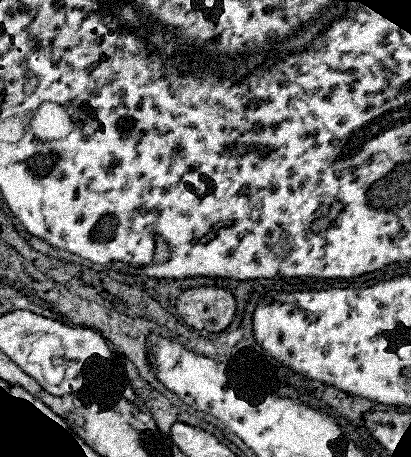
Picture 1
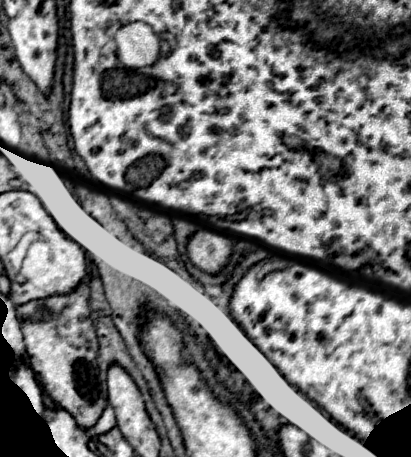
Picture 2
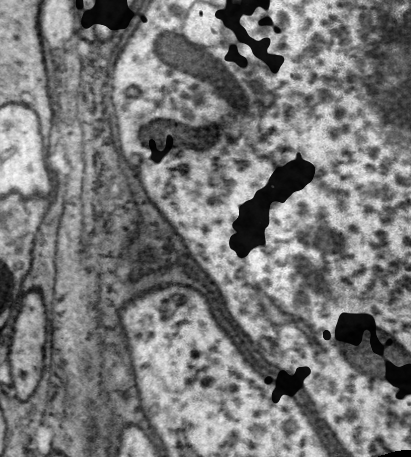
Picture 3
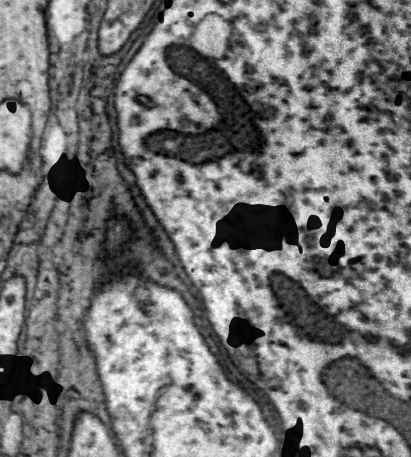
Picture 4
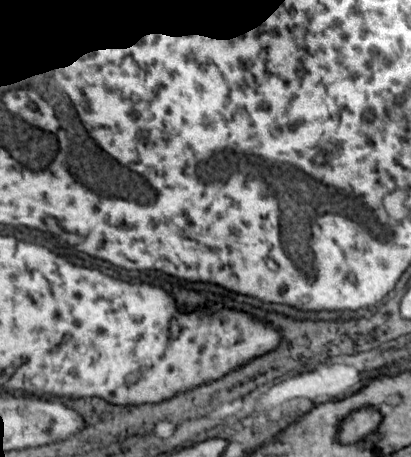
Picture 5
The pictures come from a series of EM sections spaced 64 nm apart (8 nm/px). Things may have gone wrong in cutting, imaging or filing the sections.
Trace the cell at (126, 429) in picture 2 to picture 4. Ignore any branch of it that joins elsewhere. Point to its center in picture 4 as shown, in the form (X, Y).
(4, 328)

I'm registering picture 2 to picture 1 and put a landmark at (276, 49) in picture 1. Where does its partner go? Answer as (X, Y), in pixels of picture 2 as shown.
(376, 66)

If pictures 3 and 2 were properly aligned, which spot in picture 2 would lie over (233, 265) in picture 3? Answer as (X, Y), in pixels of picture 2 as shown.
(281, 240)

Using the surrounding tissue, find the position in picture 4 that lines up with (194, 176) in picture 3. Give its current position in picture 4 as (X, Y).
(186, 187)

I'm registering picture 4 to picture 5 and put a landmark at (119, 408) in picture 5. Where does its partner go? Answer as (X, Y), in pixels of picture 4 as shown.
(79, 359)

